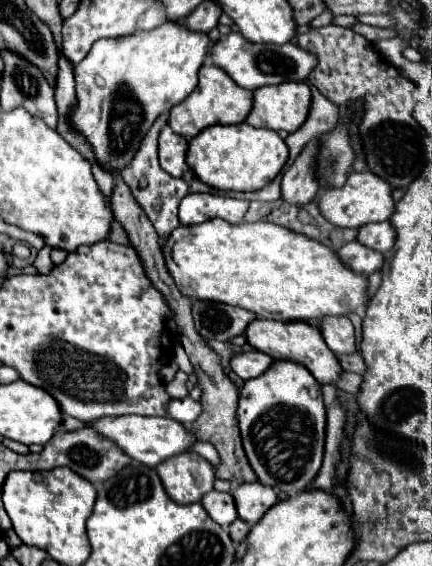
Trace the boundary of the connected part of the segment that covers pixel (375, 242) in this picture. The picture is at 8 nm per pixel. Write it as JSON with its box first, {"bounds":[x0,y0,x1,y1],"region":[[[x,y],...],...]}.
{"bounds":[357,222,397,252],"region":[[[375,222],[375,224],[365,224],[359,228],[357,240],[369,248],[375,248],[379,252],[387,252],[393,248],[397,238],[395,228],[391,222]]]}

